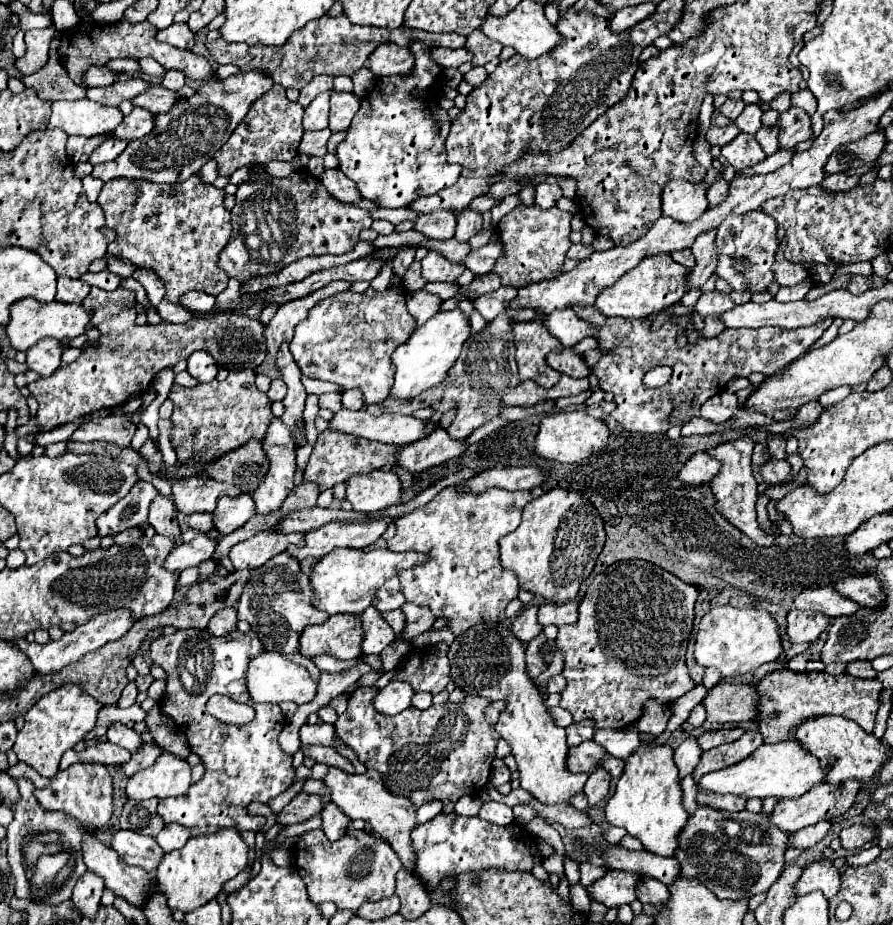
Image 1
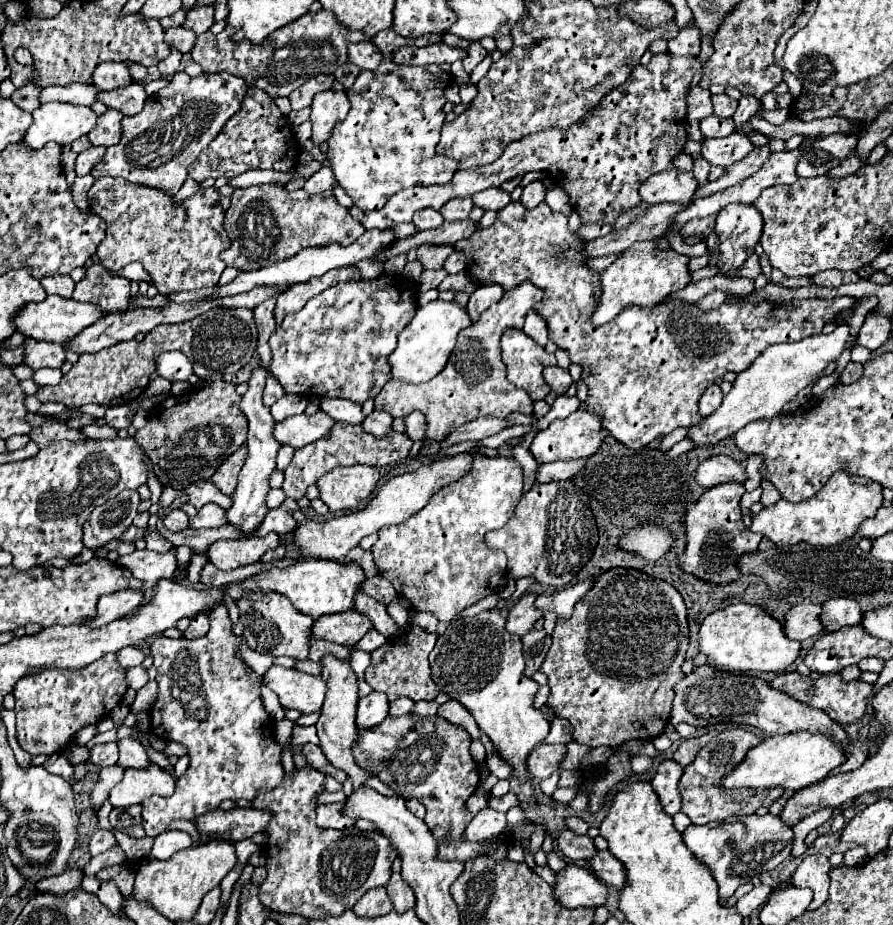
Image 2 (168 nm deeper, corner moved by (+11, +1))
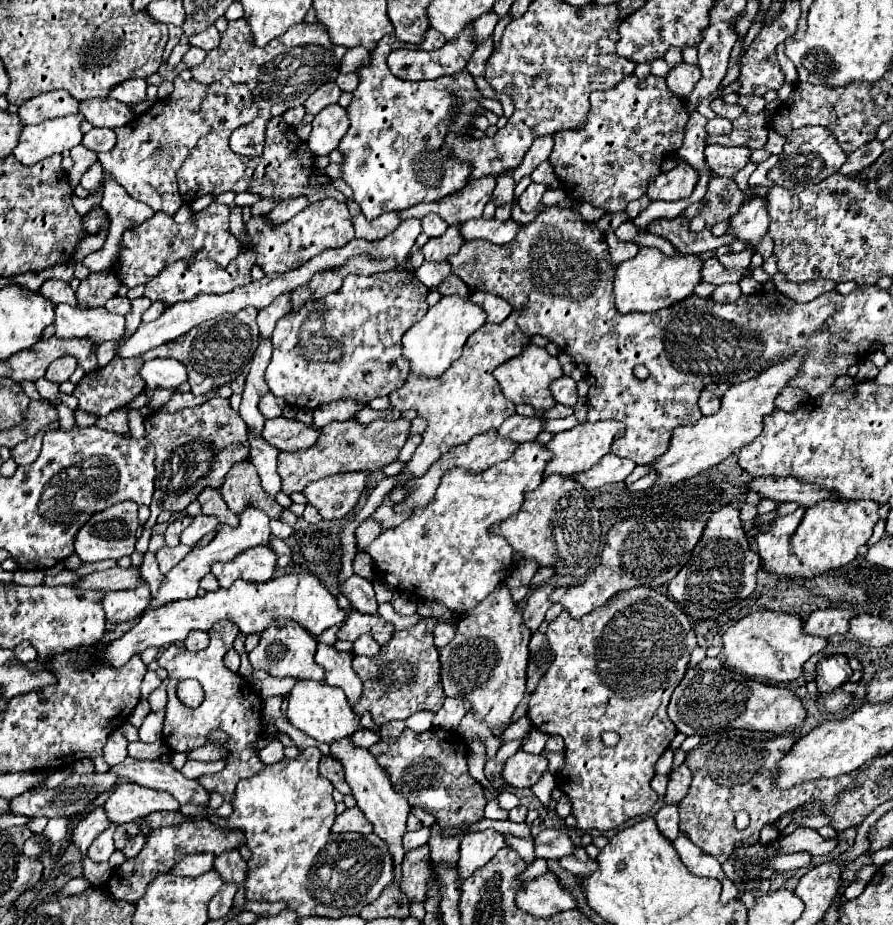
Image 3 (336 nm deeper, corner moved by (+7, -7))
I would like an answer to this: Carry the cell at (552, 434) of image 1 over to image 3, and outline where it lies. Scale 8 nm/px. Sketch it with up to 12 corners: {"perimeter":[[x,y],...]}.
{"perimeter":[[621,421],[579,423],[547,443],[545,475],[591,469],[623,437]]}

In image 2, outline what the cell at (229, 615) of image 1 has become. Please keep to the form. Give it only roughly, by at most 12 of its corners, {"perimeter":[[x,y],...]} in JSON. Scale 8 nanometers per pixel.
{"perimeter":[[199,613],[185,629],[187,639],[205,637],[209,631],[209,615]]}

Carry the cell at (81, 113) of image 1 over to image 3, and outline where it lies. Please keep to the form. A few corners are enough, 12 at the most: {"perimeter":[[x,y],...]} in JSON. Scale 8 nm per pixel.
{"perimeter":[[81,113],[21,129],[11,155],[23,165],[73,149]]}

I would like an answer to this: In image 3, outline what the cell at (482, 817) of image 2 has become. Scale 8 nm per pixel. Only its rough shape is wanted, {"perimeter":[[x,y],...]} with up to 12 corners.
{"perimeter":[[493,829],[461,837],[459,883],[483,867],[503,845]]}

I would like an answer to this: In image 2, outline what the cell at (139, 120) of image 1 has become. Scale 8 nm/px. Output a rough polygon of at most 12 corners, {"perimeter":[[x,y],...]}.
{"perimeter":[[123,113],[101,115],[89,133],[91,145],[103,147],[121,141]]}

